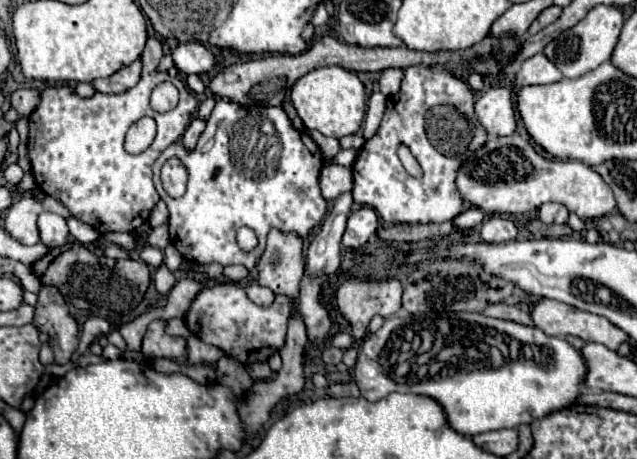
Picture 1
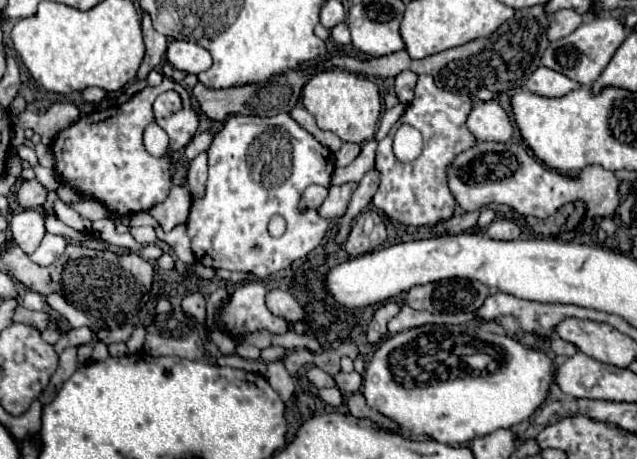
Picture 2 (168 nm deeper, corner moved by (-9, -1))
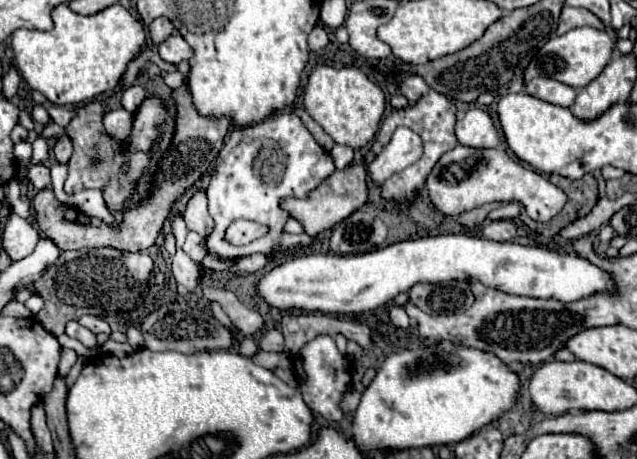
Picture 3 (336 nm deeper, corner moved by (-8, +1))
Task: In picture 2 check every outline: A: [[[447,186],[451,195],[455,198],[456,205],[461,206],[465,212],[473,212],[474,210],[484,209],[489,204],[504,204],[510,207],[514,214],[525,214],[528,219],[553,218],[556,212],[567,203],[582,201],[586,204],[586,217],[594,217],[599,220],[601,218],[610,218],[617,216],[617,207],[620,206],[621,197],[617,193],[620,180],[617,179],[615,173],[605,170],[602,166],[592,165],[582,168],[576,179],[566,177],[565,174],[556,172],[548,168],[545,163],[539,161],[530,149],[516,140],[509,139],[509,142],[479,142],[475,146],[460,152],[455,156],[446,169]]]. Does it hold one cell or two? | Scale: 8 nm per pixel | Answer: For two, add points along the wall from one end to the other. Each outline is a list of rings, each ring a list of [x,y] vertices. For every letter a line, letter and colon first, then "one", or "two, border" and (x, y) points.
A: one

